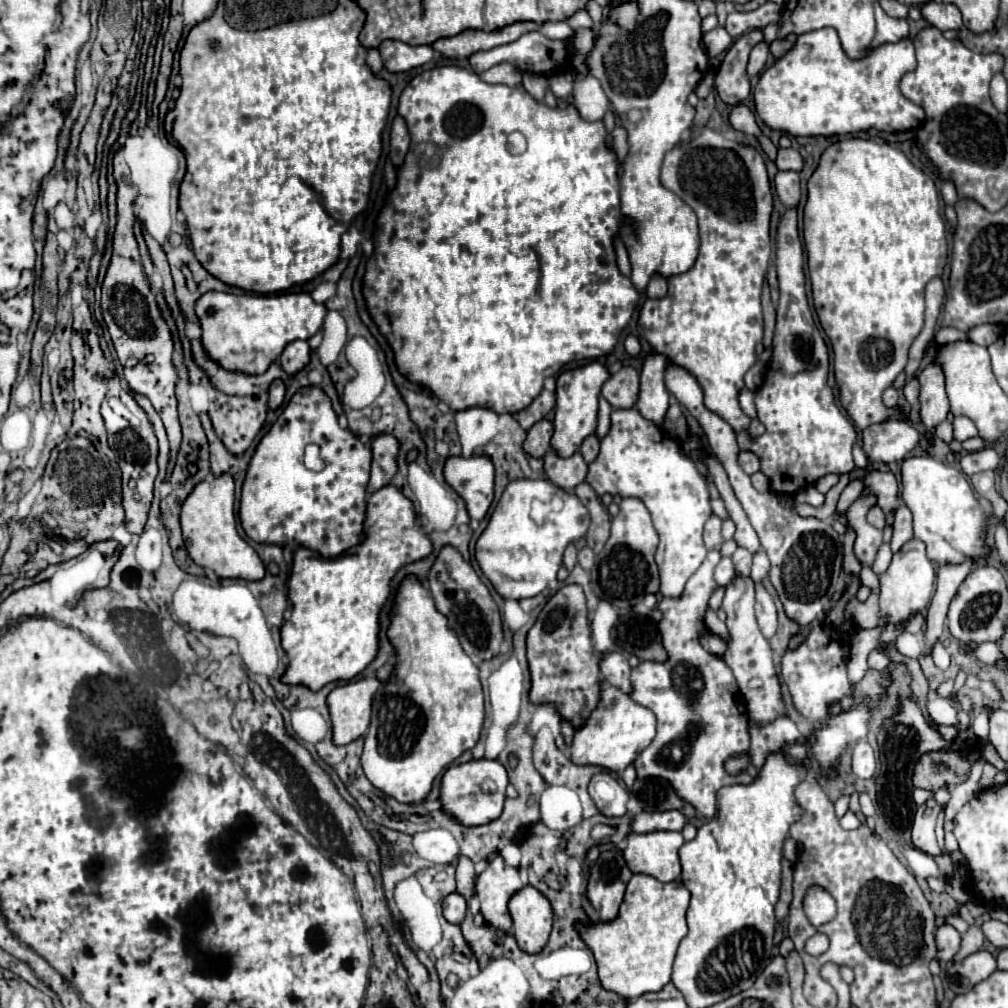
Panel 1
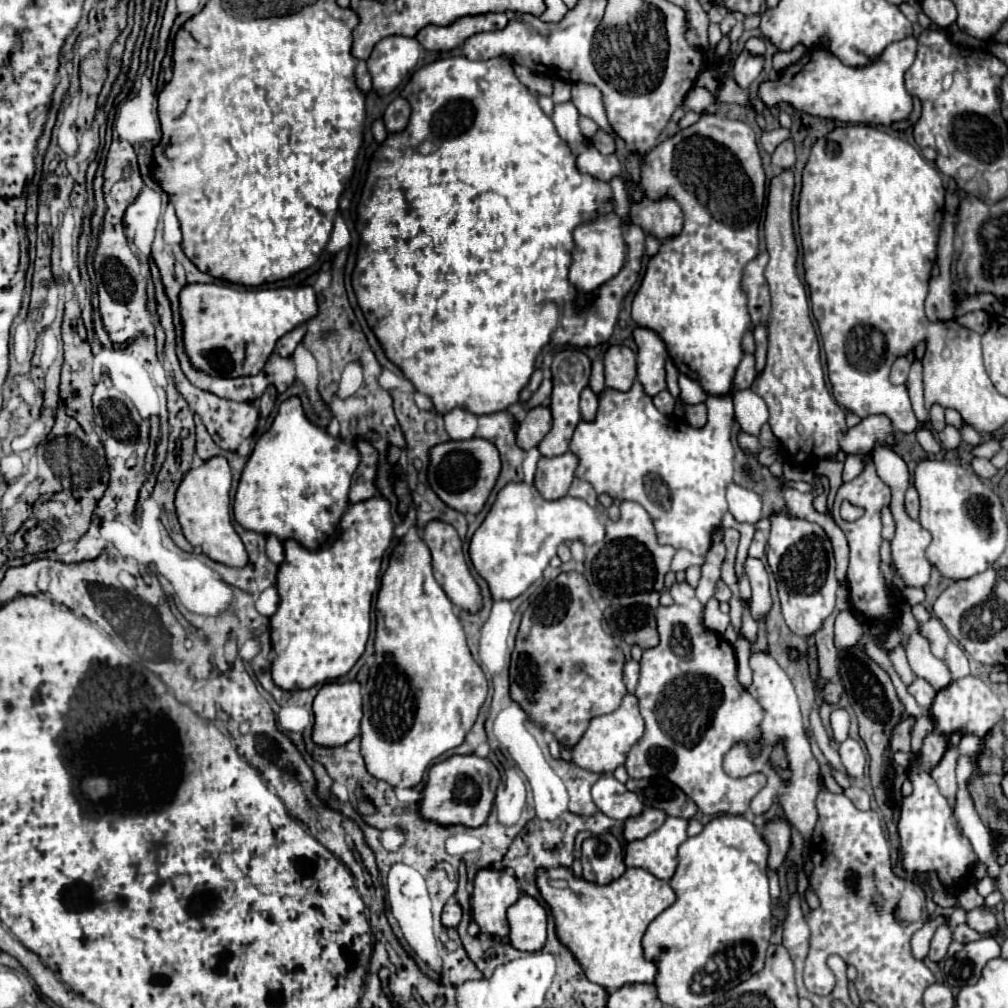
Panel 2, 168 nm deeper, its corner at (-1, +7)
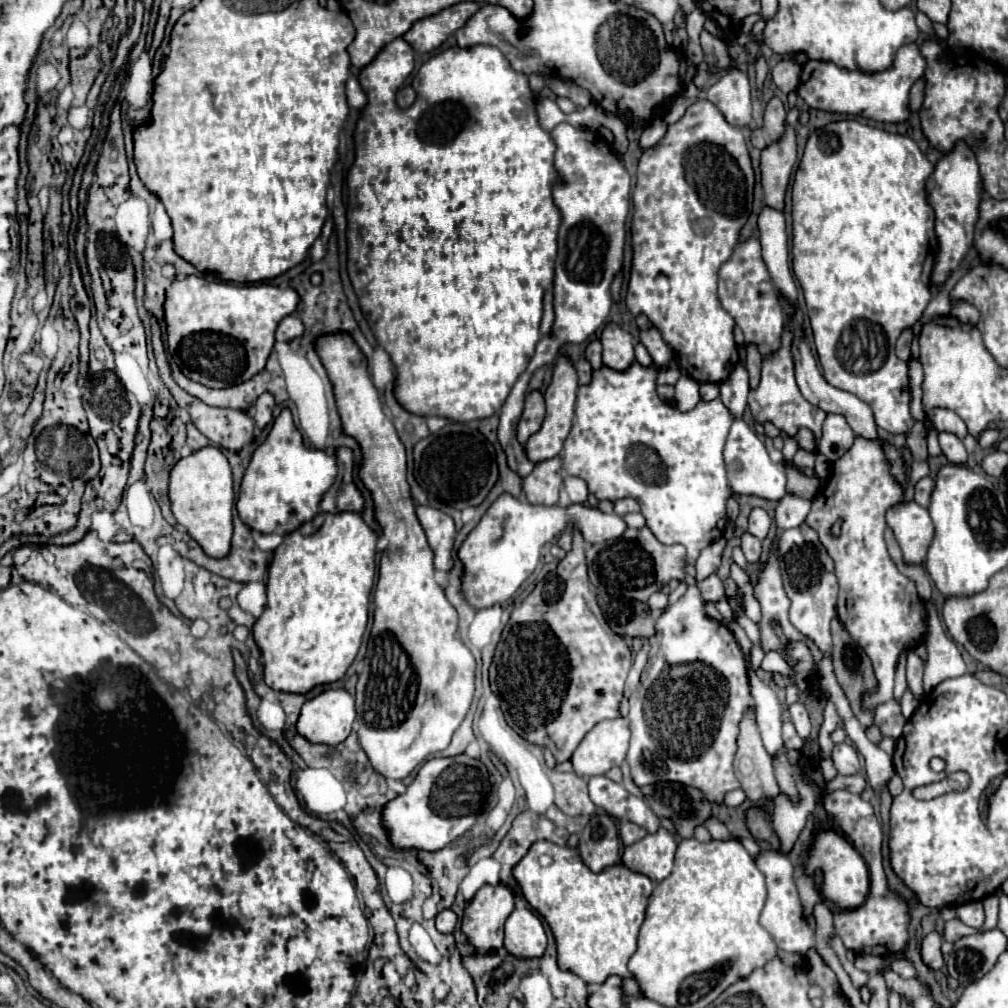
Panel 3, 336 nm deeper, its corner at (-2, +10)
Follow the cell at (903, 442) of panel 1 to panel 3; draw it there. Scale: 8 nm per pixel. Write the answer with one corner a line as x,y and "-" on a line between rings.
828,414
824,420
824,428
822,428
822,440
818,442
818,450
820,454
824,454
830,462
838,460
840,456
844,456
850,446
854,444
854,430
846,424
844,416
838,414

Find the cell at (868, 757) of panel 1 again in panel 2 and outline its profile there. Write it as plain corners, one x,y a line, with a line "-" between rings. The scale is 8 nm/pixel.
847,739
839,745
839,757
841,757
841,763
847,771
849,777
853,779
861,779
863,777
863,771
865,771
865,751
861,747
859,741
855,739

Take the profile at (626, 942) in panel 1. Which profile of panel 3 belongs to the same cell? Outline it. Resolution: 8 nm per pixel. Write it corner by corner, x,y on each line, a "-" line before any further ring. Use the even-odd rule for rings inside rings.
536,842
514,868
514,876
522,886
522,892
530,906
548,920
558,944
558,964
564,970
578,974
590,986
604,984
606,978
612,974
632,978
632,974
628,972
628,960
636,952
636,936
646,918
648,900
654,892
654,882
648,876
634,872
624,864
614,864
608,866
604,872
594,874
586,868
586,864
582,864
578,850
572,850
568,846
556,846
550,842
-
544,854
552,856
550,866
538,864
538,858

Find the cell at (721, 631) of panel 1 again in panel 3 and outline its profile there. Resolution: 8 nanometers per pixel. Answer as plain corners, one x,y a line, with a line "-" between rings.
718,538
700,552
700,556
696,560
696,582
702,582
702,580
706,580
706,576
718,572
720,564
722,564
724,548
726,548
726,538

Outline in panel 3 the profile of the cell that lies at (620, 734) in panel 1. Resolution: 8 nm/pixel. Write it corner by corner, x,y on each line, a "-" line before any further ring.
616,716
614,720
602,720
598,722
580,742
576,752
572,754
572,766
578,776
600,776
606,774
612,766
620,766
626,758
628,750
628,740
630,740
630,720
626,716

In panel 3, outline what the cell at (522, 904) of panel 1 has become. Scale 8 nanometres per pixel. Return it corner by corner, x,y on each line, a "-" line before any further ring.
514,908
506,920
504,948
518,958
538,958
546,950
542,920
530,908

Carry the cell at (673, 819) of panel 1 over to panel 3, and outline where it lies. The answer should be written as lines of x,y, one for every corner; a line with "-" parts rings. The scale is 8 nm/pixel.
626,820
620,822
620,840
622,840
624,846
630,846
630,844
642,840
646,834
648,832
642,826
634,824
634,822
626,822

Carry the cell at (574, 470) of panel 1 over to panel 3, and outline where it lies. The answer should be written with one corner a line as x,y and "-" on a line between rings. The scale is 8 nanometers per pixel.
560,456
538,462
534,470
524,478
522,492
534,504
558,504
562,488
562,460

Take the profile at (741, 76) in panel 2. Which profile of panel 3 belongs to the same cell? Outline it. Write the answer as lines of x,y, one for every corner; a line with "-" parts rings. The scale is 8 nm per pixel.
730,68
714,86
708,90
699,90
692,82
684,96
691,99
710,100
724,118
734,126
746,126
752,120
752,96
750,96
750,78
740,68

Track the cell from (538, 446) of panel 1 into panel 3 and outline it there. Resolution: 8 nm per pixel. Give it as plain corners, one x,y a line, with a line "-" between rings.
532,392
526,396
526,406
518,424
518,442
526,444
526,440
540,430
542,420
546,416
546,404
542,392

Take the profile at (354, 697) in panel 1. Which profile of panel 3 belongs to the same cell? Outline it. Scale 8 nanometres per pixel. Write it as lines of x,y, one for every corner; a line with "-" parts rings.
328,688
306,700
296,728
308,742
336,746
352,732
354,718
354,696
344,688

